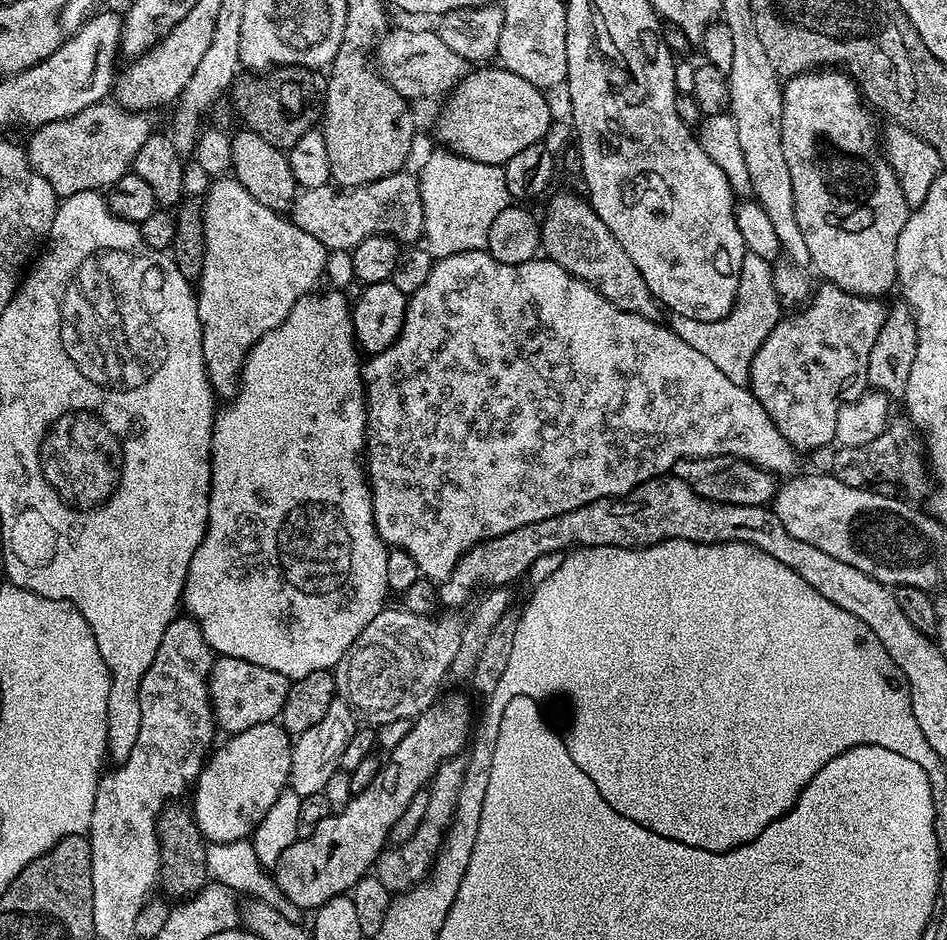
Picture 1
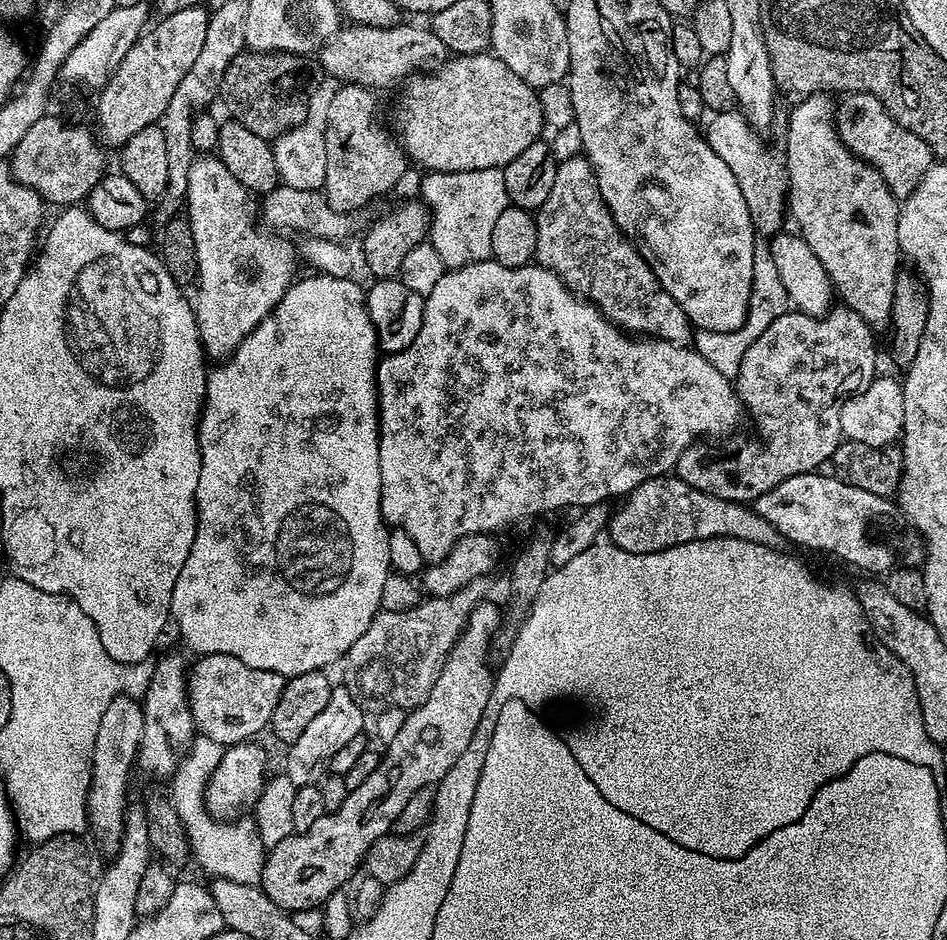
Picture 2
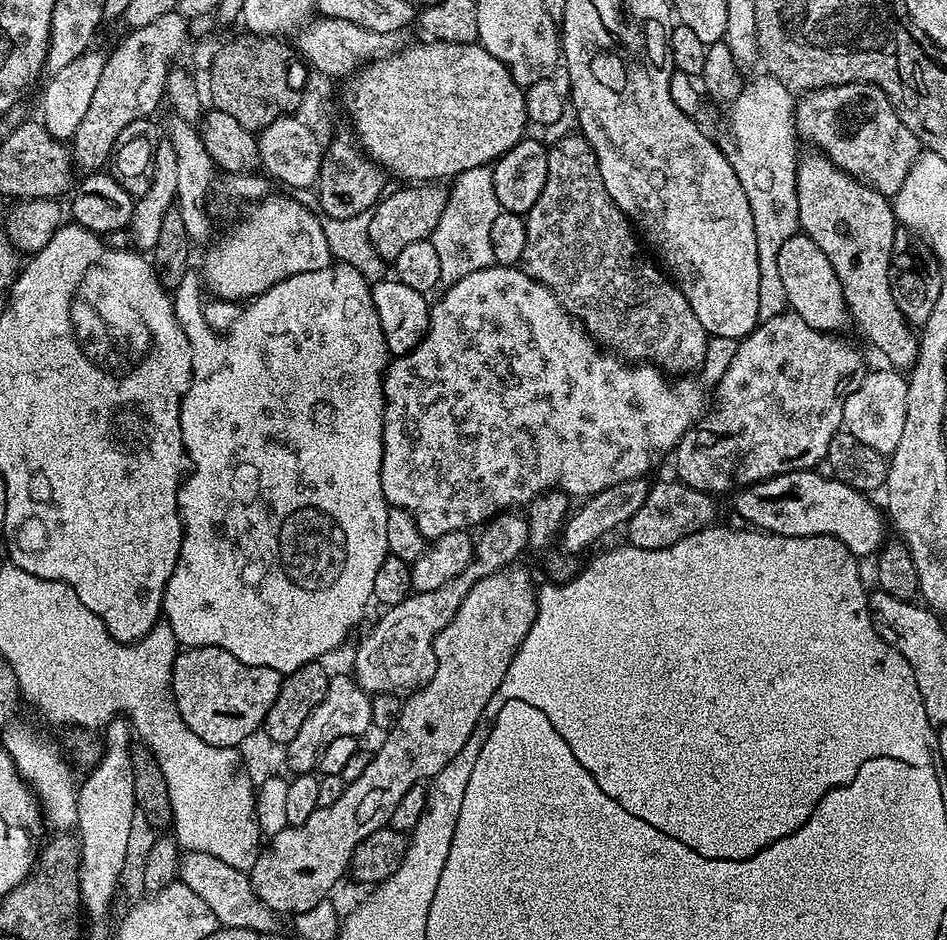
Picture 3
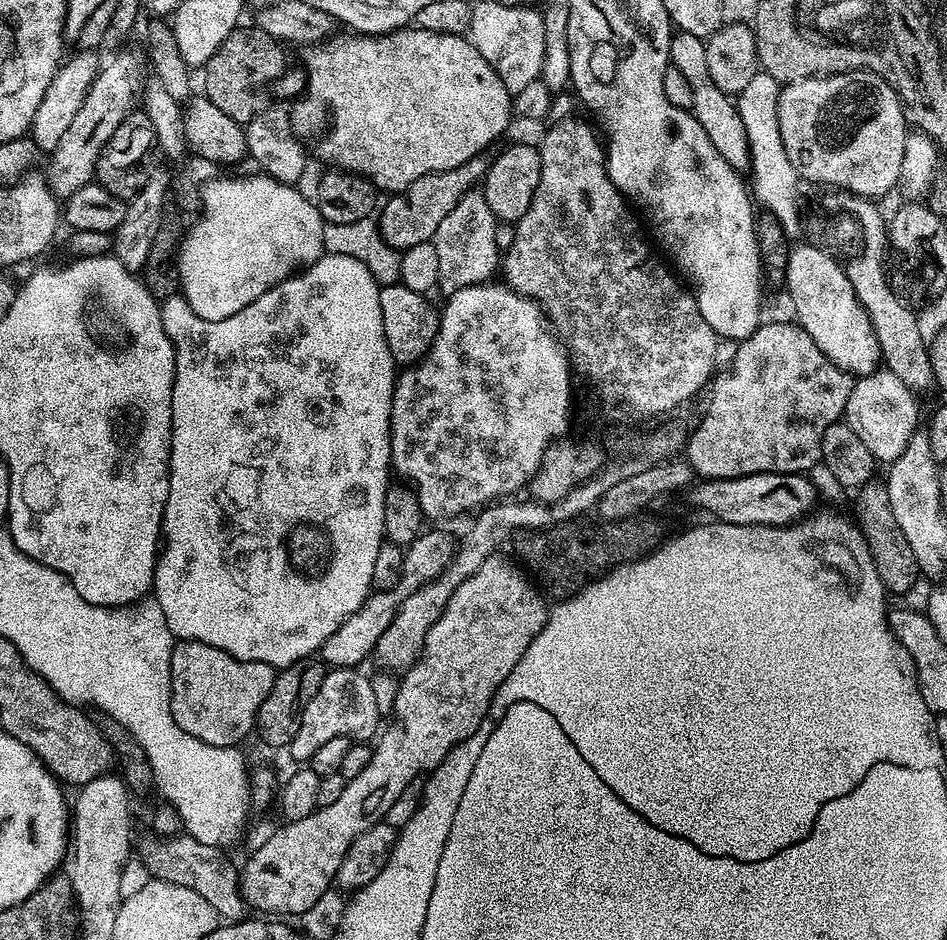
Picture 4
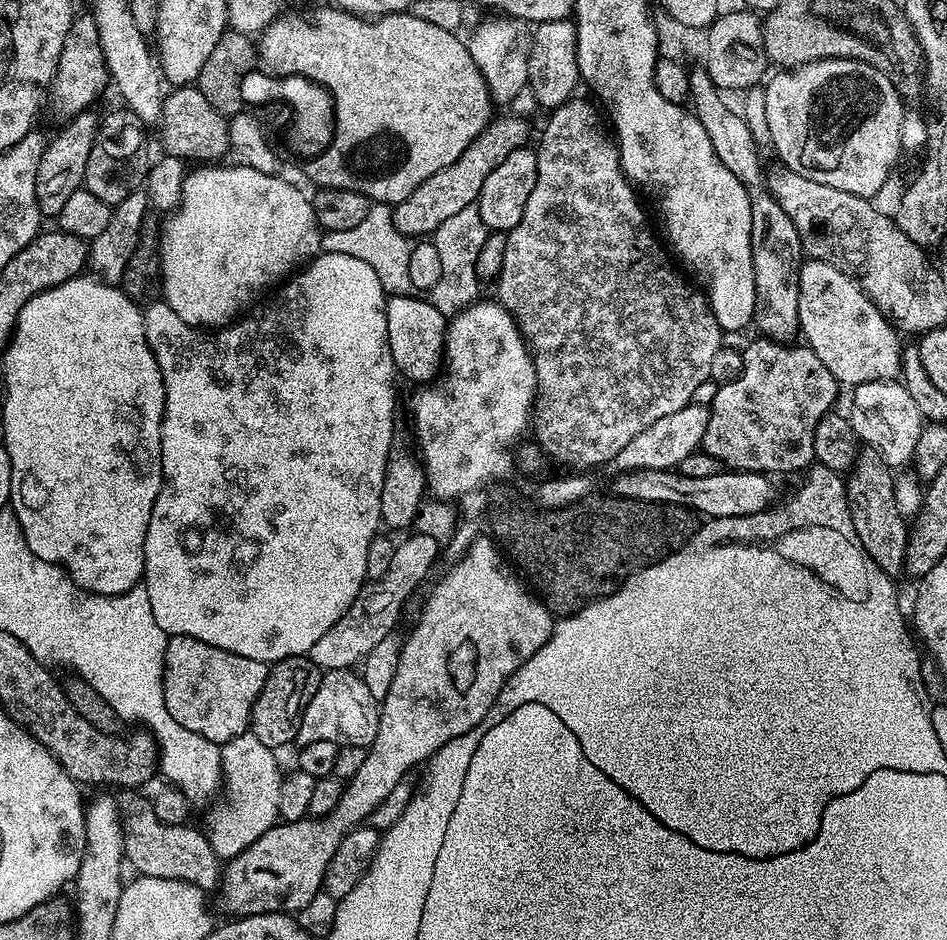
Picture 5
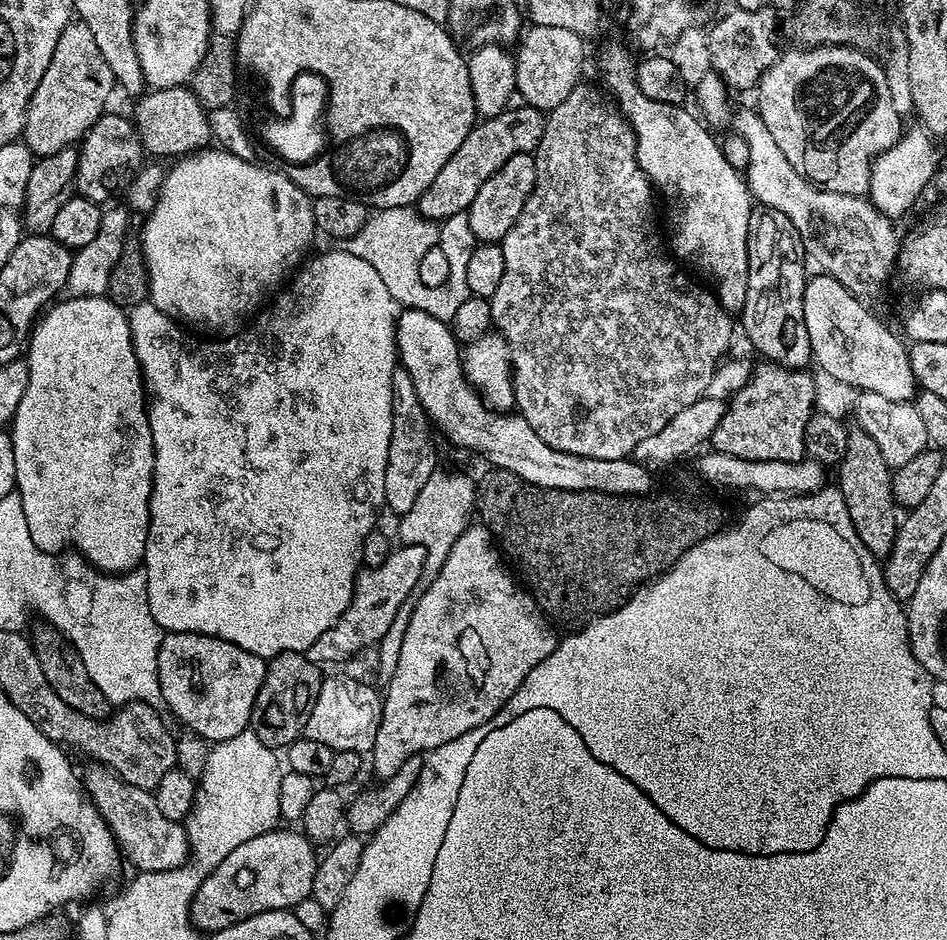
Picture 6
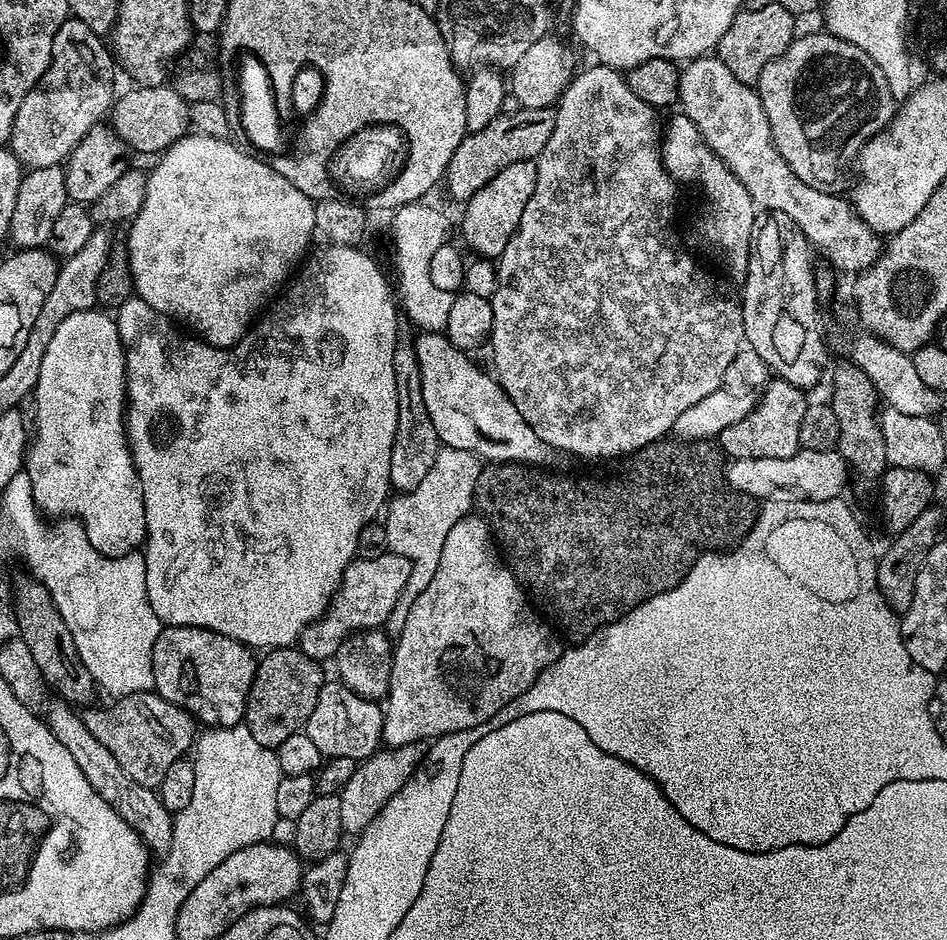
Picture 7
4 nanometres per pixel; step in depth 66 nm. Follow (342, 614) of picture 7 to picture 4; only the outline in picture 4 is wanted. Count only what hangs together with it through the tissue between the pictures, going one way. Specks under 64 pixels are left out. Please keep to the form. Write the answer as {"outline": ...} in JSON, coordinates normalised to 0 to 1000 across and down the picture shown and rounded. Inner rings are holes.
{"outline":[[[456,560],[456,563],[454,562],[445,565],[442,572],[430,580],[422,618],[407,630],[394,629],[386,636],[386,640],[382,640],[382,645],[378,645],[378,649],[374,649],[374,653],[370,653],[370,657],[365,657],[365,662],[361,662],[361,666],[357,666],[353,674],[348,674],[348,679],[344,679],[344,683],[338,688],[336,698],[347,712],[376,711],[388,698],[390,701],[397,693],[399,679],[408,674],[408,666],[416,662],[416,653],[420,653],[428,636],[437,632],[437,628],[441,628],[450,619],[463,615],[463,611],[471,606],[471,602],[477,597],[484,582],[483,576],[480,573],[477,576],[465,563],[468,561]]]}

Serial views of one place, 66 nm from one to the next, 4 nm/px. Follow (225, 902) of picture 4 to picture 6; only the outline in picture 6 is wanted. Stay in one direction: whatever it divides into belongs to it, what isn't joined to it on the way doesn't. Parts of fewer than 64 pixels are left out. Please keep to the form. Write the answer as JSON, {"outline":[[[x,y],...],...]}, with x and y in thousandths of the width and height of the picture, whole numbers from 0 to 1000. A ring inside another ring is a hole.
{"outline":[[[100,811],[94,812],[93,822],[88,822],[87,833],[94,850],[114,877],[124,899],[145,927],[166,928],[186,924],[197,918],[202,902],[192,874],[172,867],[159,839],[140,836],[118,817]]]}

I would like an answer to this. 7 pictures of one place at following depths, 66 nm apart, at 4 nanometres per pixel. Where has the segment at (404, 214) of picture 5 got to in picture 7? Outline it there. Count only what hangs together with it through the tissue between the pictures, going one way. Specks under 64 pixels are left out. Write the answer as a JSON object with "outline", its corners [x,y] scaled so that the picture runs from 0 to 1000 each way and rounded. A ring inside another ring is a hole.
{"outline":[[[546,114],[544,118],[522,124],[509,138],[494,140],[488,147],[484,160],[479,160],[475,168],[467,193],[468,199],[473,199],[479,212],[493,215],[508,198],[522,189],[522,185],[526,185],[526,181],[548,170],[565,171],[577,151],[581,151],[587,124],[583,115]]]}

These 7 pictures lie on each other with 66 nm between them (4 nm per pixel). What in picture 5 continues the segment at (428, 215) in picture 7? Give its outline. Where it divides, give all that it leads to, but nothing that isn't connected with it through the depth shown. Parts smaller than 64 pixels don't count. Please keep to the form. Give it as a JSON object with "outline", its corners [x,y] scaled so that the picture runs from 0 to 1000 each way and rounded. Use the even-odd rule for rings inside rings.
{"outline":[[[394,216],[389,222],[386,232],[374,240],[374,245],[353,245],[342,247],[336,260],[342,268],[370,270],[381,279],[386,279],[395,291],[399,291],[399,300],[403,300],[407,312],[416,315],[430,315],[436,310],[432,293],[433,270],[436,256],[426,251],[414,235],[414,221],[409,217]]]}

